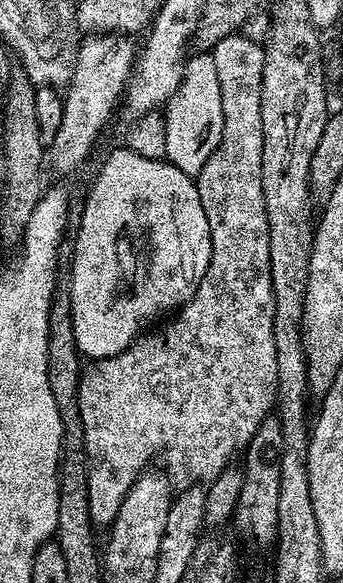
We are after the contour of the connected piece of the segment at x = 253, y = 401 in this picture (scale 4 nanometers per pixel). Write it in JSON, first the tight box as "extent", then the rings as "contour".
{"extent":[78,34,278,526],"contour":[[[235,34],[216,42],[216,46],[212,49],[212,55],[216,62],[216,78],[220,78],[220,98],[224,106],[224,130],[216,150],[212,150],[208,162],[204,162],[204,166],[196,177],[200,206],[204,206],[204,214],[208,218],[210,241],[212,242],[208,270],[204,274],[204,278],[200,278],[200,286],[194,297],[182,305],[180,311],[173,317],[175,320],[167,328],[162,328],[159,332],[147,331],[145,334],[139,335],[138,339],[129,344],[120,354],[116,354],[112,358],[93,361],[83,371],[82,381],[78,384],[78,405],[80,406],[80,418],[84,422],[86,459],[90,462],[88,506],[90,507],[90,522],[95,526],[101,526],[101,524],[109,526],[114,523],[128,490],[137,482],[138,477],[151,467],[150,459],[153,456],[162,456],[163,462],[166,463],[164,471],[171,481],[187,480],[185,482],[187,485],[194,486],[199,482],[215,480],[225,468],[231,467],[233,460],[230,459],[237,452],[239,455],[245,449],[250,439],[256,434],[260,422],[264,422],[264,418],[271,415],[273,408],[270,407],[278,400],[276,342],[273,340],[274,300],[272,274],[269,266],[268,215],[265,213],[264,191],[261,189],[261,150],[264,146],[264,126],[261,124],[260,100],[265,54],[263,45],[252,42],[241,34]]]}

